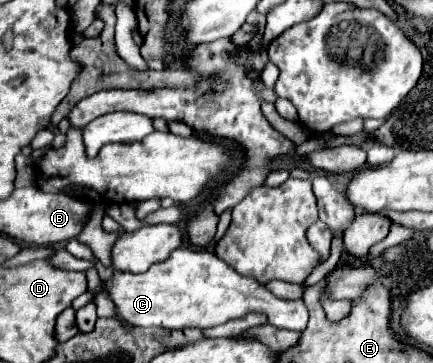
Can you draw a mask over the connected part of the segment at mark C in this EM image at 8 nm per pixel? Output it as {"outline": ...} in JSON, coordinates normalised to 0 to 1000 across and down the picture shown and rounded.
{"outline":[[[406,683],[388,716],[360,722],[323,755],[263,744],[263,760],[240,782],[240,804],[249,804],[249,821],[263,832],[268,871],[300,898],[370,898],[388,909],[490,904],[559,876],[573,860],[605,860],[628,898],[656,909],[697,915],[711,898],[711,848],[702,826],[637,821],[600,777],[554,760],[499,700],[471,689]]]}

